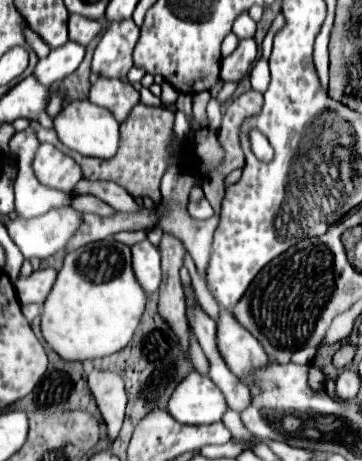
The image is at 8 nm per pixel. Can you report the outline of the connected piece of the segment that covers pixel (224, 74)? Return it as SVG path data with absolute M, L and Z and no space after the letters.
M247 38L247 40L241 40L239 48L223 58L221 62L221 78L225 82L241 82L243 76L251 70L253 62L257 58L257 44L253 38Z

